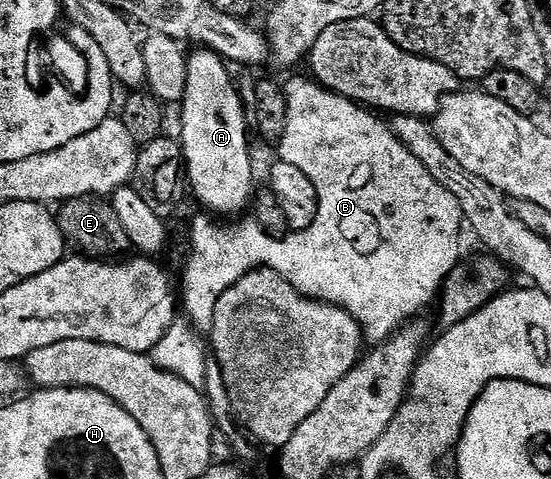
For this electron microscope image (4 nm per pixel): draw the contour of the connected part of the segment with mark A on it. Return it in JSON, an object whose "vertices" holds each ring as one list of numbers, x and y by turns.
{"vertices":[[199,48,187,54,187,83,185,96,181,103,183,109,183,160,187,164,187,181,190,193,200,202,200,207,206,208,212,215,239,214,250,207,253,195,256,193,255,166,251,163,251,142,247,139,249,130,249,114,243,111,243,98,231,79,228,63,219,55,206,48]]}

